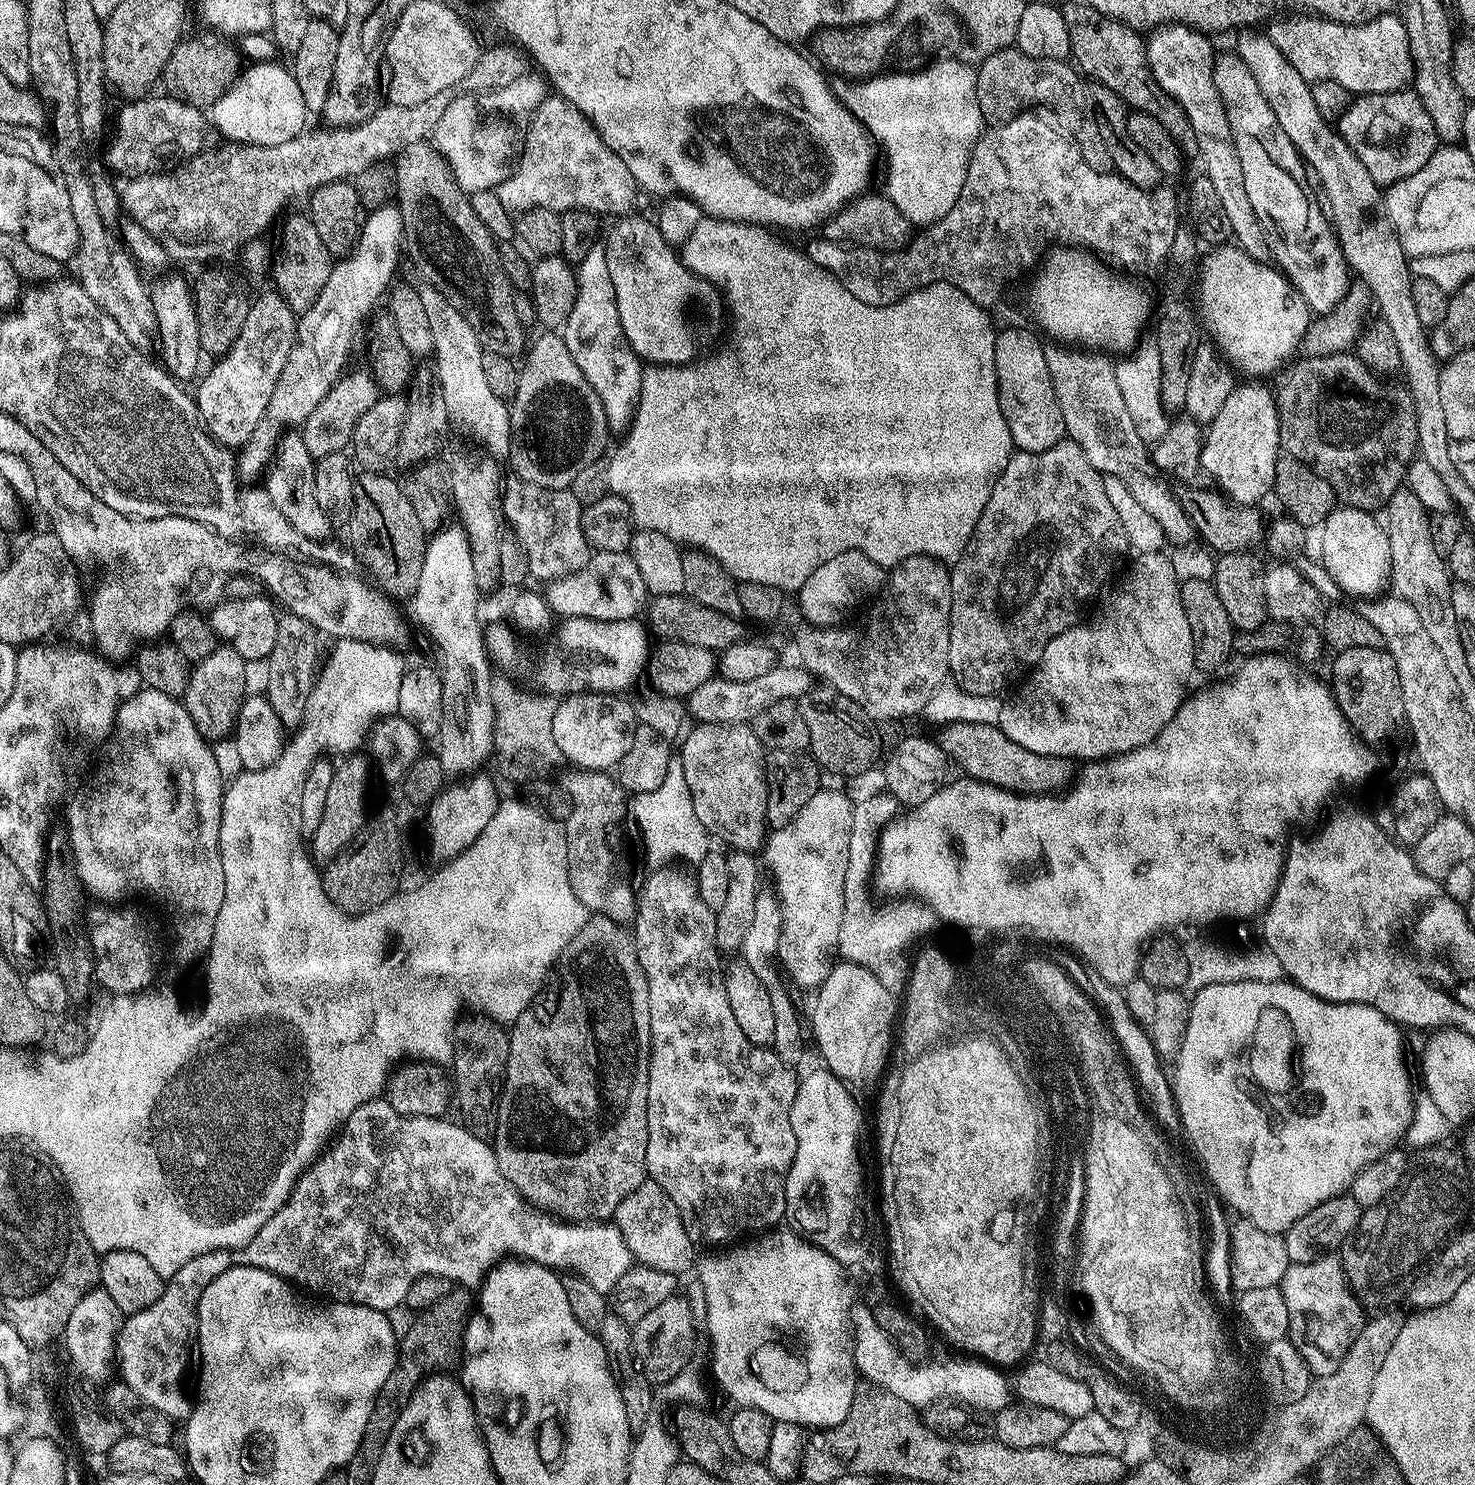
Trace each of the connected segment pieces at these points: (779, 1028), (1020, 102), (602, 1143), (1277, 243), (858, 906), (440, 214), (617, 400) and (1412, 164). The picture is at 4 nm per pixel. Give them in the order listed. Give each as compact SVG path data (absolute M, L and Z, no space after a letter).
M767 890L757 892L756 897L754 898L754 922L750 922L750 926L746 930L746 938L742 938L738 952L739 955L744 955L741 956L742 963L746 966L750 966L750 970L754 970L754 975L762 981L762 986L766 986L766 994L770 998L772 1012L774 1013L774 1042L770 1045L772 1051L778 1054L778 1058L782 1058L784 1064L796 1066L796 1063L798 1063L804 1056L804 1032L806 1036L806 1028L805 1025L804 1028L800 1025L800 1016L796 1013L796 1004L792 1001L791 994L788 993L789 985L786 983L785 977L782 975L781 969L778 967L776 951L778 950L780 922L780 904L775 895L773 895L771 891L767 892Z
M1015 46L1003 48L998 54L990 54L985 60L979 61L976 68L976 97L982 118L989 125L1008 124L1016 116L1023 116L1029 110L1048 108L1047 115L1054 121L1055 127L1063 132L1072 144L1080 151L1080 157L1095 172L1112 172L1110 150L1106 150L1106 137L1100 129L1100 121L1096 113L1091 112L1084 93L1085 81L1081 73L1071 63L1063 60L1043 60L1030 58L1022 54Z
M599 914L587 917L587 923L574 934L574 938L562 950L562 954L550 973L550 986L545 987L539 996L534 997L530 1006L511 1025L508 1041L510 1054L504 1071L504 1090L500 1093L500 1105L496 1111L496 1134L494 1147L498 1158L498 1170L516 1187L516 1192L535 1211L571 1222L586 1224L589 1222L608 1222L613 1219L626 1194L638 1190L646 1179L646 1142L648 1141L648 1063L652 1053L652 1035L650 1034L650 990L646 974L638 962L636 941L633 933L628 932L623 923Z
M1228 50L1225 56L1220 54L1215 57L1213 80L1218 94L1221 95L1226 118L1229 119L1234 150L1237 151L1238 160L1242 164L1247 197L1250 198L1251 205L1258 214L1258 221L1268 236L1275 267L1288 277L1289 284L1293 284L1298 294L1302 294L1302 298L1313 313L1332 312L1348 293L1350 269L1348 263L1344 261L1340 243L1329 217L1324 215L1315 202L1314 194L1311 193L1304 161L1297 154L1294 142L1290 142L1282 126L1278 126L1278 118L1274 118L1274 110L1270 110L1270 102L1262 98L1262 90L1258 90L1258 82L1254 82L1254 74L1246 70L1246 62L1242 62L1242 58L1237 56L1235 51Z
M883 794L878 797L874 797L871 799L867 799L866 802L862 802L861 804L855 805L852 809L852 829L850 830L850 862L848 863L848 869L846 870L846 886L844 887L844 913L842 914L842 926L838 930L838 942L836 943L836 952L838 953L839 959L841 961L848 961L850 963L856 963L858 966L865 967L866 970L870 972L870 974L874 974L875 978L877 978L878 982L882 984L890 992L892 996L899 997L901 993L903 993L908 987L908 978L910 973L910 960L909 957L904 957L904 951L907 950L908 947L911 946L912 943L915 942L919 936L924 936L928 931L931 930L935 924L938 924L938 917L935 912L931 910L920 910L924 912L878 912L874 916L871 916L868 913L868 894L866 892L866 884L865 881L870 878L870 871L875 859L875 854L878 850L878 839L881 829L884 828L884 825L888 823L888 821L897 813L898 805L896 803L896 799L891 796L891 794Z
M435 146L428 148L412 148L405 154L404 160L396 160L396 195L395 207L404 224L402 240L408 243L408 256L412 264L429 280L431 287L448 300L449 304L462 314L466 322L474 330L481 348L486 352L500 353L509 358L516 358L525 351L526 326L515 316L514 296L516 292L510 281L504 264L500 261L498 241L482 226L478 214L474 214L474 206L468 201L469 193L458 186L458 182L448 160Z
M596 243L590 254L582 258L576 268L576 281L578 295L574 310L570 310L570 318L562 329L566 350L570 350L574 362L578 362L578 370L586 374L586 382L594 386L594 394L598 394L602 410L606 410L609 429L613 433L624 434L632 427L632 420L636 416L645 365L630 346L626 330L622 330L622 318L618 318L618 302L603 243Z
M1412 90L1357 95L1340 115L1338 131L1358 162L1370 170L1370 178L1381 186L1391 186L1410 178L1410 174L1418 174L1438 147L1434 122L1430 122L1426 106Z

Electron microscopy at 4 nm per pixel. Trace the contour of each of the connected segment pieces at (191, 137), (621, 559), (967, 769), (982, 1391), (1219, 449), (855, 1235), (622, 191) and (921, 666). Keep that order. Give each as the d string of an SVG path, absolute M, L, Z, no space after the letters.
M145 94L125 103L128 105L120 112L120 125L116 128L116 141L112 144L113 173L125 172L123 175L131 178L162 172L173 163L172 148L181 152L181 157L187 158L195 156L205 147L204 135L208 128L210 130L210 120L205 109L195 108L175 94L152 95Z
M593 551L580 570L547 581L545 588L548 589L543 589L544 601L560 618L628 620L637 615L640 607L640 611L645 607L644 596L649 595L642 574L638 574L638 566L634 566L628 552Z
M953 722L943 725L939 731L934 736L936 743L948 755L949 761L964 771L961 773L965 777L982 780L999 788L1027 790L1032 794L1055 793L1073 779L1074 764L1067 756L1034 754L1034 750L1026 750L1026 746L1010 742L1010 738L1006 738L1006 734L1002 734L1000 727L995 724Z
M860 1302L853 1303L850 1317L850 1331L852 1334L852 1357L856 1363L857 1373L864 1376L869 1385L881 1388L883 1392L894 1394L894 1398L902 1398L911 1408L923 1410L937 1400L954 1400L961 1404L968 1404L985 1414L1001 1412L1010 1402L1010 1380L1003 1376L1001 1369L995 1367L980 1358L964 1358L968 1360L940 1360L937 1364L929 1362L913 1362L907 1360L898 1349L896 1343L882 1330L877 1322L871 1307Z
M1260 382L1237 383L1218 416L1207 425L1200 445L1200 467L1205 473L1212 475L1212 480L1217 489L1231 503L1241 506L1256 506L1264 495L1269 495L1274 486L1274 470L1276 458L1281 455L1280 427L1278 426L1278 410L1273 389L1263 388Z
M821 1070L821 1072L812 1072L808 1077L801 1079L796 1085L796 1097L794 1106L790 1110L790 1126L794 1126L794 1138L796 1139L796 1153L794 1162L790 1166L790 1174L784 1180L786 1186L786 1210L785 1217L790 1221L791 1227L799 1232L805 1240L810 1241L814 1246L826 1250L830 1258L834 1258L840 1264L845 1266L863 1265L866 1258L864 1255L868 1252L868 1236L864 1233L864 1220L860 1217L860 1108L856 1105L856 1100L851 1096L849 1085L840 1080L834 1073Z
M550 94L538 106L524 139L524 148L512 175L495 189L502 206L519 214L532 208L545 208L565 213L572 208L594 212L601 218L619 218L633 211L638 185L634 174L606 146L592 121L570 101L559 94Z
M921 555L911 556L900 561L895 568L887 573L884 586L876 593L874 599L867 605L868 613L864 616L861 624L856 624L853 628L836 628L840 626L804 626L796 632L796 652L800 655L799 663L813 677L820 676L825 685L837 688L846 698L853 700L873 722L880 720L900 720L903 716L910 716L914 712L921 713L927 706L928 700L934 694L934 690L945 683L949 675L948 655L950 654L950 610L952 609L952 573L949 565L943 560L936 560L933 556Z

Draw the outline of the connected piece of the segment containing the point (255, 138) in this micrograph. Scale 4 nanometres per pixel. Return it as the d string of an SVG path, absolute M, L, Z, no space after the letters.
M280 62L253 63L241 71L228 93L217 100L211 113L211 123L232 142L247 142L258 146L278 146L305 131L306 111L302 93L291 71Z

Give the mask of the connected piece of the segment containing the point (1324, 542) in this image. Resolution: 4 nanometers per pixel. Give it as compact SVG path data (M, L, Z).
M1337 506L1326 517L1319 532L1321 556L1319 559L1345 597L1348 595L1380 598L1389 591L1392 563L1388 532L1373 513Z

